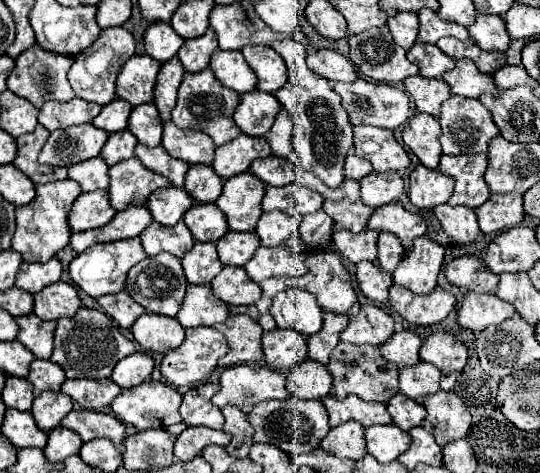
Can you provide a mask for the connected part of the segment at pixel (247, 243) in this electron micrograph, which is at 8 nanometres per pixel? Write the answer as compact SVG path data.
M229 231L217 241L217 251L219 251L219 261L223 265L245 265L257 247L261 245L259 237L255 231L239 233L239 231Z

